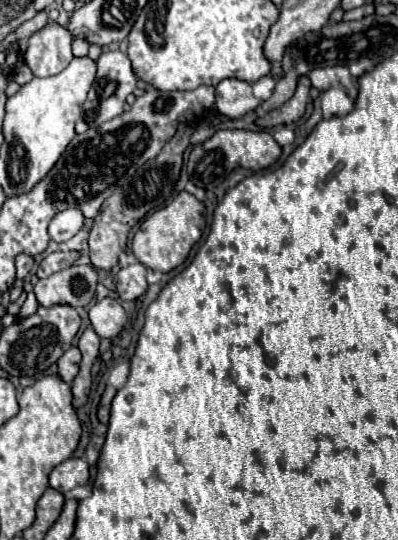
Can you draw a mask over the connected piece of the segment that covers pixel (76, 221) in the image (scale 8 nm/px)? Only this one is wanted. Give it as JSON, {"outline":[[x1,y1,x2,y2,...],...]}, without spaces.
{"outline":[[69,208,69,210,57,212,49,224,49,236,55,242,67,242,83,228,83,224,85,224,85,216,79,208]]}

